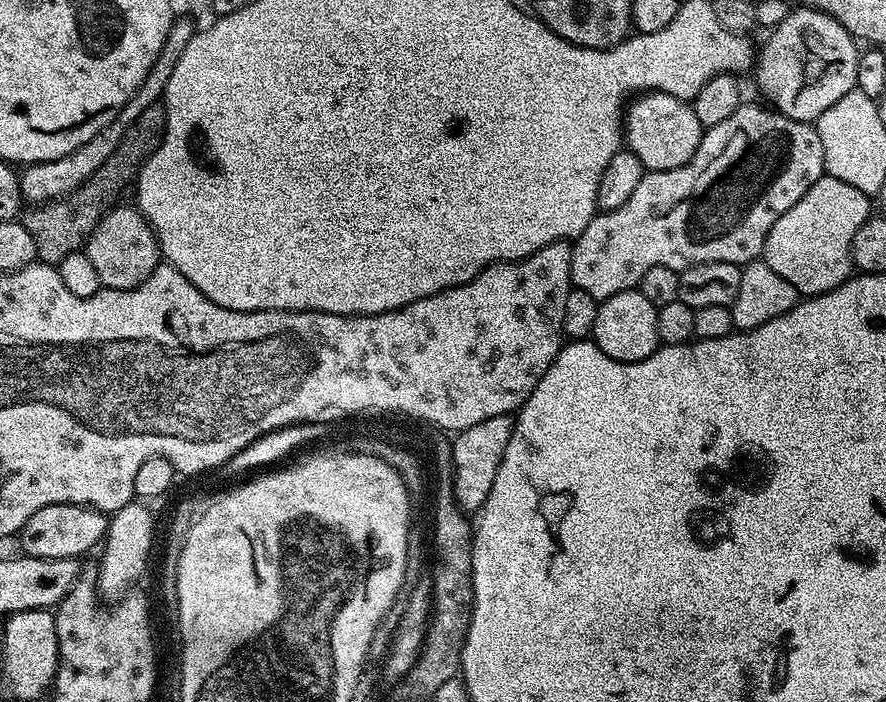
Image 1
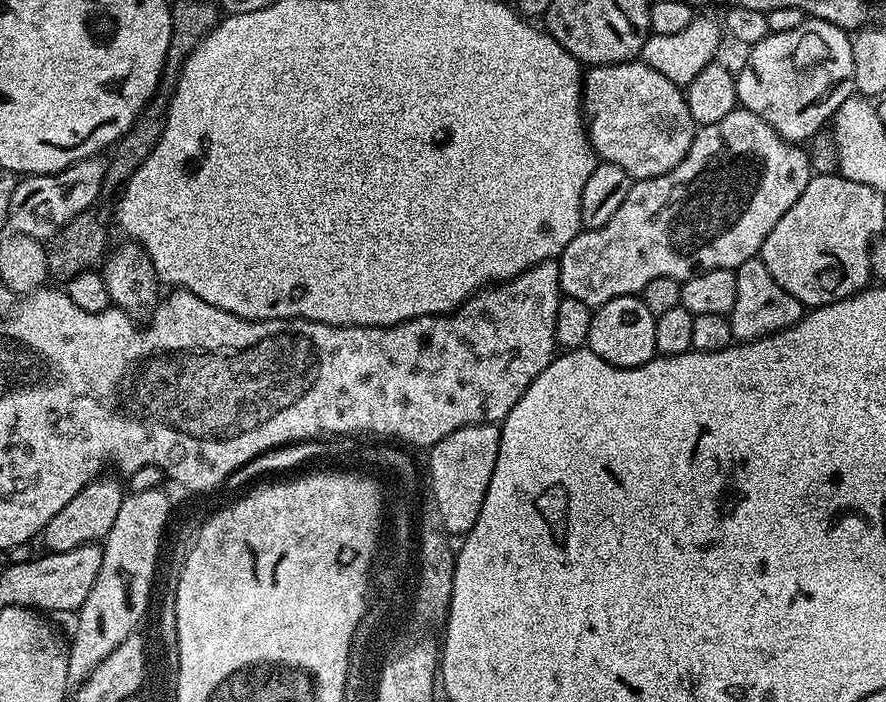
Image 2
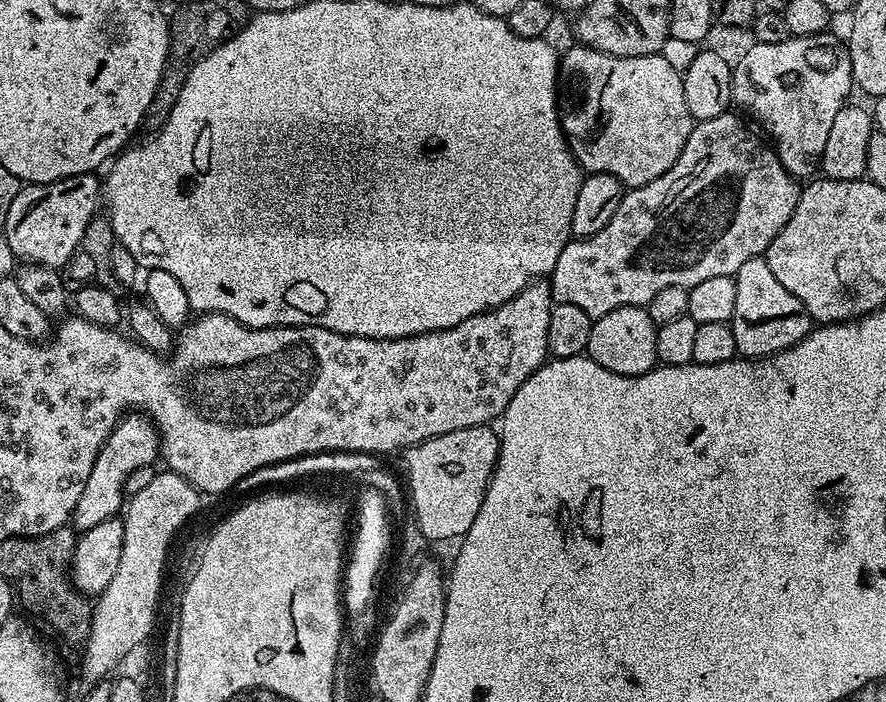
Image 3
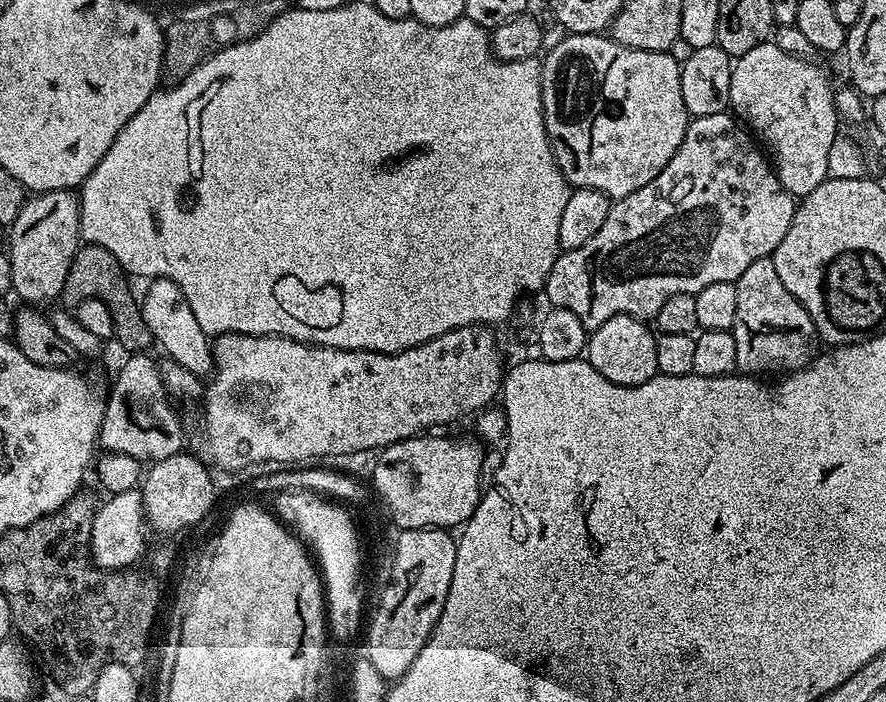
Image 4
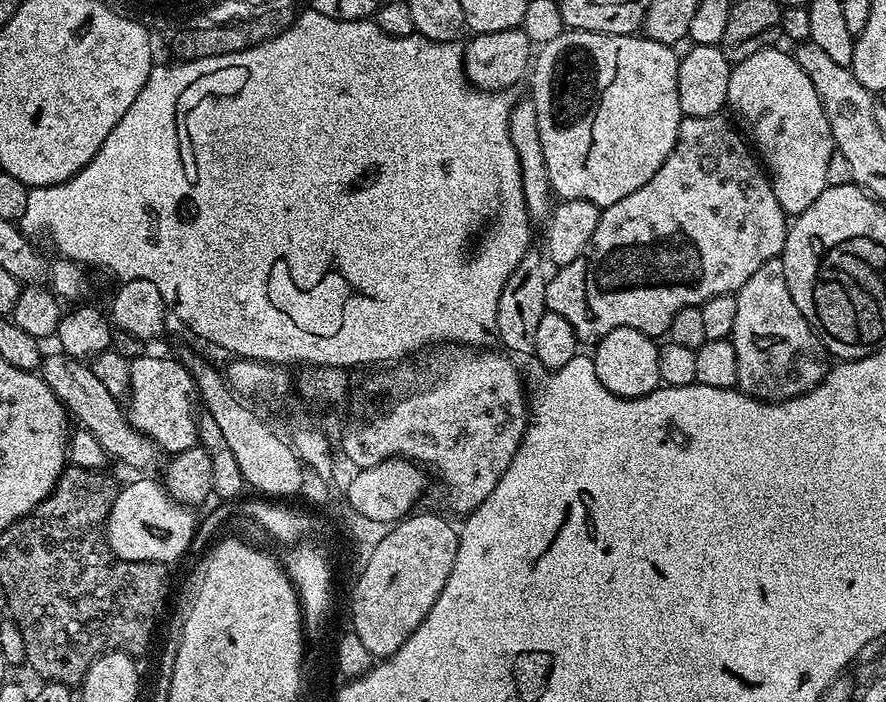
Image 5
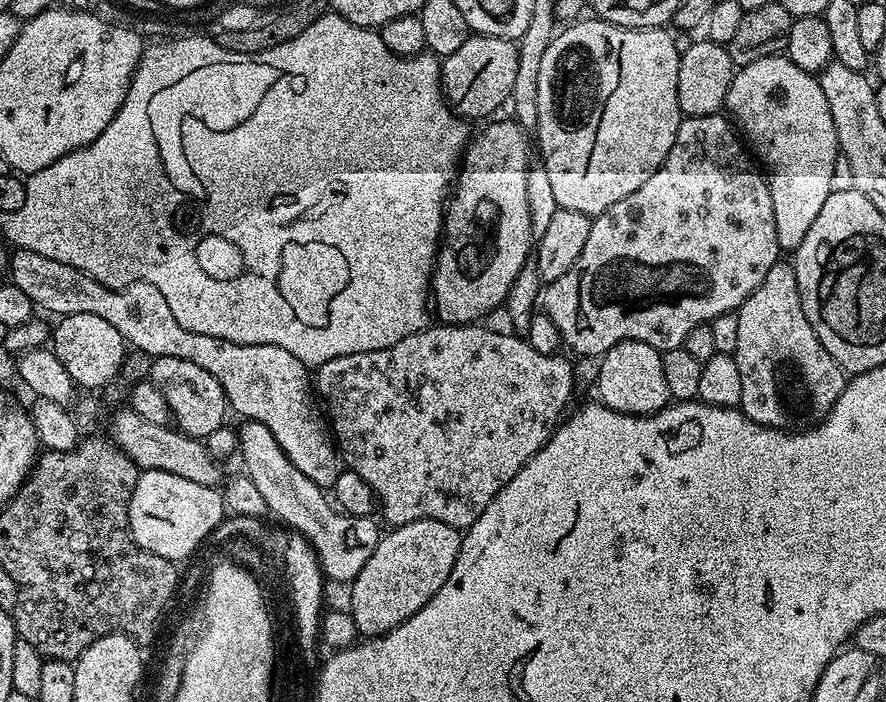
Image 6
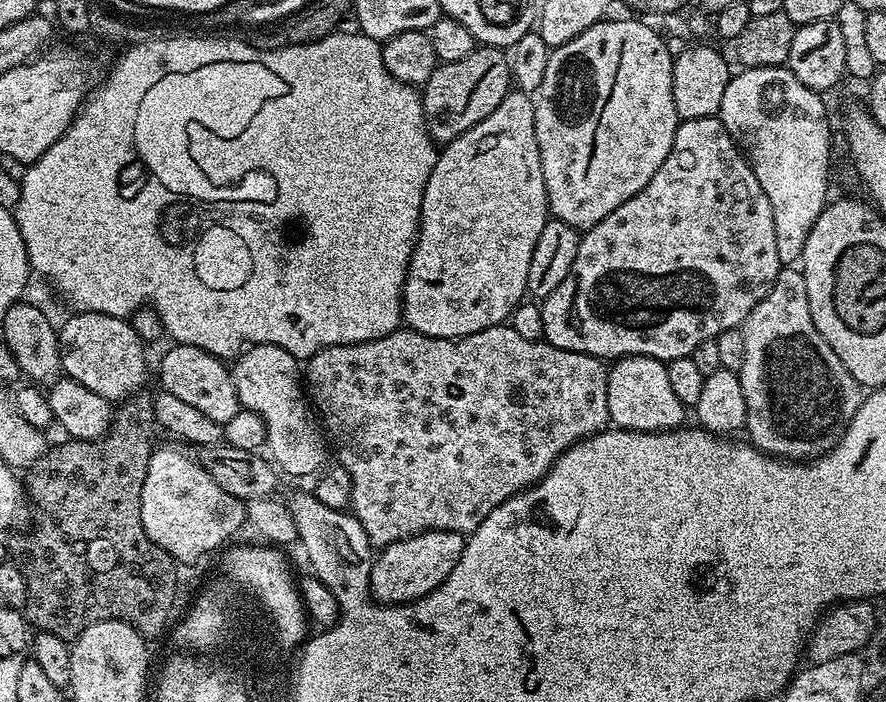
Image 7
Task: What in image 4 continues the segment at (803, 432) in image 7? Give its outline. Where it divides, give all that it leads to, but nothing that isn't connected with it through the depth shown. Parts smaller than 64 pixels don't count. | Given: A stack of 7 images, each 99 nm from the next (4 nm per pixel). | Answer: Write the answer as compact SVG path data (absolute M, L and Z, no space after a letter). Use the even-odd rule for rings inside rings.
M771 256L750 262L734 283L738 290L738 315L734 317L731 334L738 346L737 369L744 374L787 374L808 367L814 359L812 336L814 340L816 327L798 298L782 286Z

